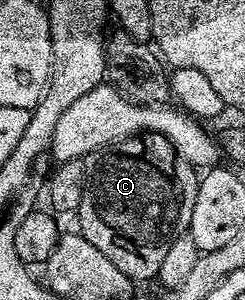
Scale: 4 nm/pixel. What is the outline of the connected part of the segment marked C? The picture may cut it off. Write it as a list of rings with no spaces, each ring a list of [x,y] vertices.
[[[141,132],[131,137],[119,138],[119,140],[111,142],[101,149],[89,151],[84,161],[86,163],[86,187],[84,188],[84,196],[80,200],[80,208],[76,211],[77,229],[88,240],[88,244],[92,244],[92,248],[100,248],[100,252],[104,252],[104,256],[108,256],[108,260],[112,260],[112,264],[116,264],[116,268],[120,268],[135,283],[146,282],[149,278],[151,280],[157,279],[160,272],[160,263],[164,261],[168,248],[172,248],[174,241],[183,237],[189,231],[192,208],[196,204],[196,192],[200,181],[195,167],[179,158],[175,144],[166,135],[153,132]]]

